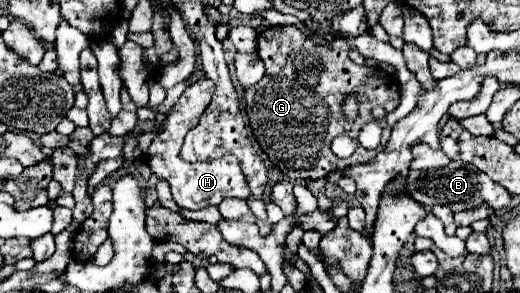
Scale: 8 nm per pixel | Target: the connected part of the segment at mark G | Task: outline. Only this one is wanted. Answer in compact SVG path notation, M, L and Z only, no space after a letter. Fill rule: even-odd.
M268 27L258 33L256 53L262 59L266 73L258 83L244 89L246 113L262 151L286 177L294 181L314 181L332 171L344 171L356 163L370 161L370 157L376 157L376 153L388 143L390 129L380 119L384 133L378 149L370 151L358 145L354 155L348 159L338 159L330 151L330 141L342 133L358 139L360 127L368 121L376 121L372 115L374 107L382 107L390 113L400 105L398 79L388 75L384 69L356 65L348 57L348 51L350 49L344 43L334 43L330 49L320 47L296 27ZM350 95L360 97L362 103L358 103L358 117L348 123L344 121L342 103Z

